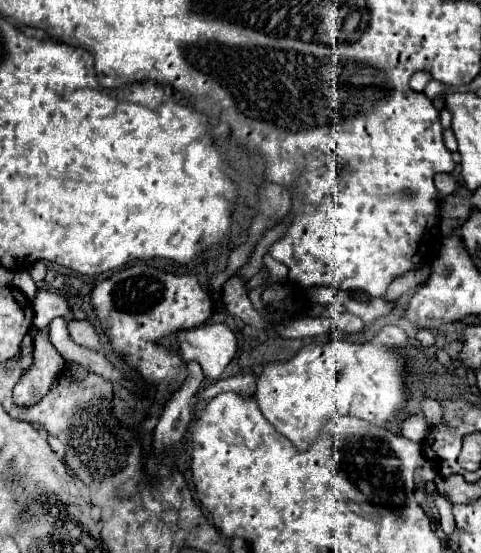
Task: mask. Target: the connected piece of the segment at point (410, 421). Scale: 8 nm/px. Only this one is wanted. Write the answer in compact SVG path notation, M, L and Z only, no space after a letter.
M424 414L406 418L400 424L400 430L402 430L402 436L406 436L406 438L410 438L414 442L424 442L426 440L426 434L428 434L428 426L424 422Z

